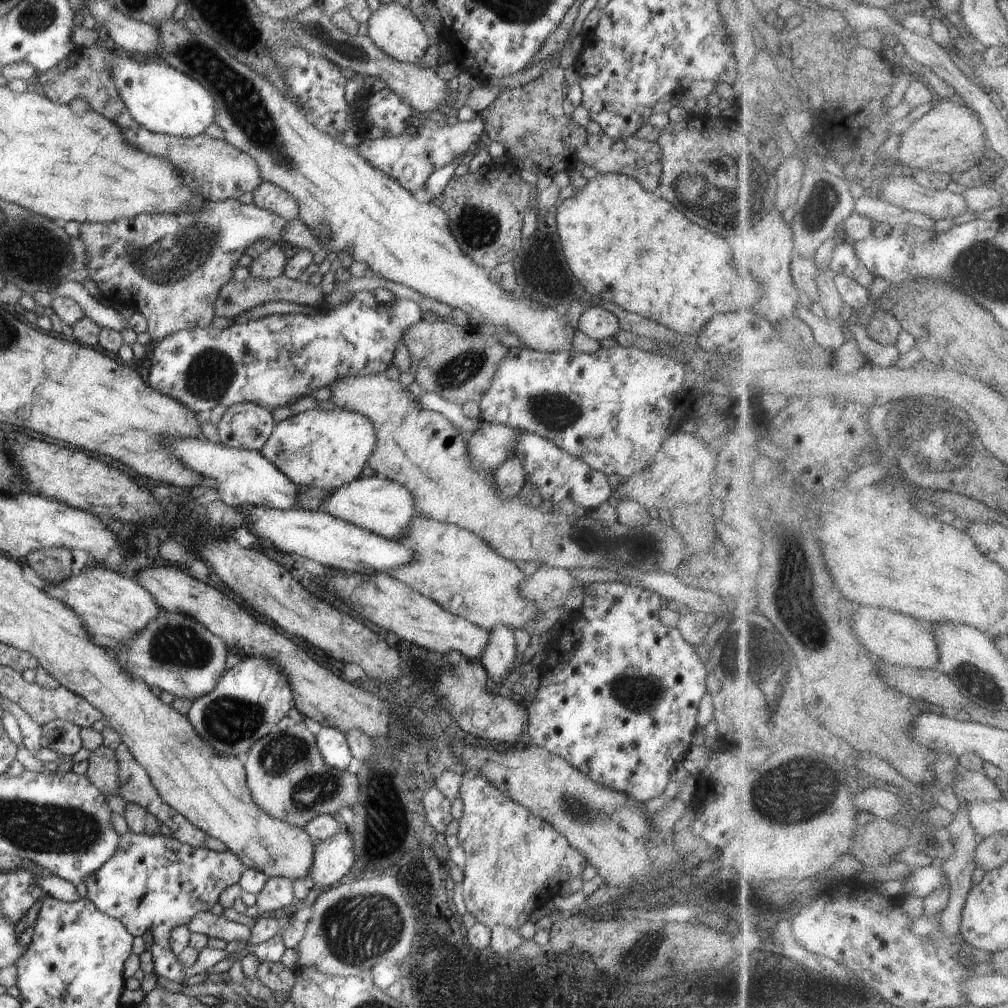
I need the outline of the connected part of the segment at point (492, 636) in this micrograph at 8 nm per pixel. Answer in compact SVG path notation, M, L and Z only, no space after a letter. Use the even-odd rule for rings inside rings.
M504 626L495 627L488 632L489 642L478 662L482 664L490 680L500 685L516 662L515 638L513 631Z

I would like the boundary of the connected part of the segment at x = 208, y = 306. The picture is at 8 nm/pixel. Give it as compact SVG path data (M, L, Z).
M238 199L204 201L204 206L196 212L188 208L186 212L174 214L140 214L132 220L112 220L112 222L82 222L79 236L86 251L86 268L92 281L98 286L102 300L111 306L122 303L124 297L136 302L136 308L147 320L147 332L152 343L182 329L206 328L214 320L214 303L218 292L233 279L238 259L247 254L247 248L256 241L269 239L280 243L288 221L274 212L258 208L255 204L242 204Z

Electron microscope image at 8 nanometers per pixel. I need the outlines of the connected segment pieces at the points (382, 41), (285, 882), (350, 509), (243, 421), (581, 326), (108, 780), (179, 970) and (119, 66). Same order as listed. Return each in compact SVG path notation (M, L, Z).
M397 1L381 3L379 8L370 14L368 36L376 48L380 48L386 56L403 63L415 64L424 58L429 47L428 36L424 31L423 22L420 22L409 7L404 7Z
M270 877L256 896L256 906L260 912L270 915L283 914L288 906L297 902L293 881L283 877Z
M381 475L358 477L350 484L337 488L328 494L328 498L322 502L320 510L338 518L338 520L376 533L376 536L394 538L394 540L398 536L404 536L404 532L408 532L410 522L414 520L414 516L417 514L414 498L408 492L408 488L404 488L401 484Z
M252 403L229 406L217 424L224 446L259 451L274 432L272 412Z
M589 304L579 318L577 330L601 342L605 338L615 338L620 331L620 325L612 312L608 312L604 307L592 307Z
M101 745L91 752L85 776L104 796L119 795L121 781L115 750Z
M130 831L129 833L121 836L119 848L117 849L117 852L109 858L108 863L102 865L100 869L97 869L96 872L85 880L86 888L88 889L87 899L89 899L96 906L96 909L99 909L103 914L116 918L116 920L118 920L124 928L131 933L132 937L136 938L148 936L148 932L152 932L154 935L154 945L150 948L150 950L153 957L153 972L158 978L164 978L166 980L176 982L176 984L182 985L187 979L186 974L184 974L186 967L184 967L184 964L180 963L180 960L178 960L177 956L171 950L170 938L172 930L180 927L181 925L190 923L190 920L192 920L196 914L208 911L208 908L219 900L220 894L226 888L236 885L240 881L240 878L245 870L244 864L242 864L242 862L230 850L226 850L226 852L214 852L212 850L208 850L206 847L192 847L182 844L182 842L178 841L176 838L164 836L160 833L135 834Z
M114 50L112 78L132 118L150 132L194 138L205 134L206 128L216 122L216 100L212 94L200 82L167 62L158 64L156 60L141 60L139 56L128 58Z

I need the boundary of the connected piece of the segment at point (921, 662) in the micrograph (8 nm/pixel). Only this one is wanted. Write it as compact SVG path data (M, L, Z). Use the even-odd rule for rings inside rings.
M864 606L854 616L854 629L860 641L874 655L888 663L918 669L939 669L941 647L931 624L905 613Z

